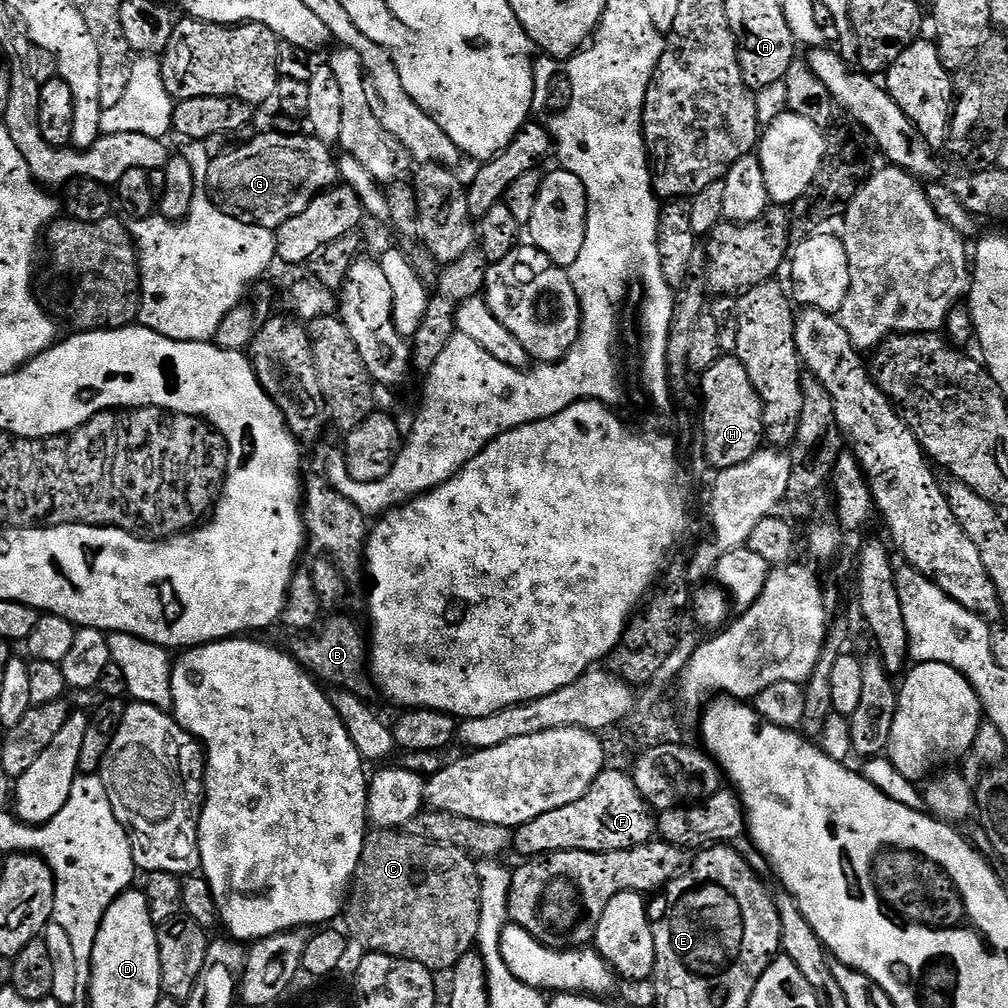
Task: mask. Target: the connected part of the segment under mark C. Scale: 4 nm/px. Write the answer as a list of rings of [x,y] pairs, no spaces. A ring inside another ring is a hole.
[[[372,830],[364,838],[364,849],[362,858],[356,867],[356,878],[352,881],[350,895],[346,901],[346,911],[342,920],[348,923],[346,932],[353,941],[356,940],[368,952],[381,952],[387,956],[397,956],[403,960],[413,960],[422,966],[432,969],[433,973],[440,974],[440,971],[451,970],[460,959],[469,955],[476,944],[476,935],[479,928],[480,912],[480,881],[475,873],[476,860],[469,856],[463,848],[435,844],[422,836],[413,836],[404,830]]]

